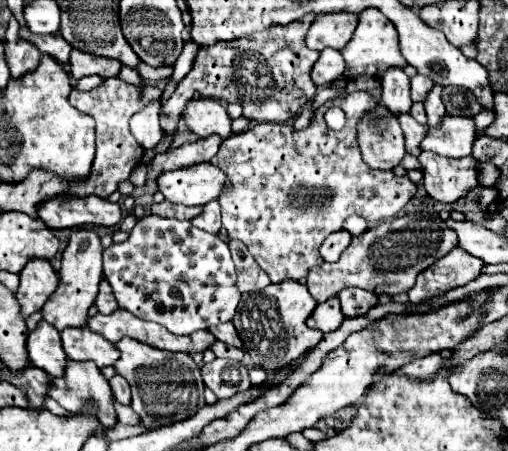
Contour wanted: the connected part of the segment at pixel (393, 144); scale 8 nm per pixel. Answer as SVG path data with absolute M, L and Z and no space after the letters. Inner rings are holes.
M376 109L376 113L380 115L368 111L358 121L358 147L364 163L372 169L392 169L406 153L404 135L392 113L382 109Z

